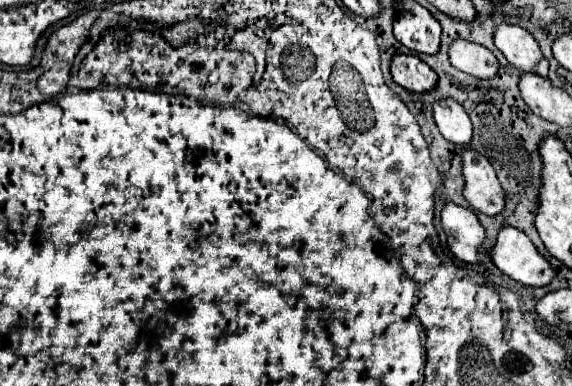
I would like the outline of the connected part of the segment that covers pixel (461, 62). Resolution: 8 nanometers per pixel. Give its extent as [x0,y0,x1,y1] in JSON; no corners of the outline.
[450,40,500,80]

